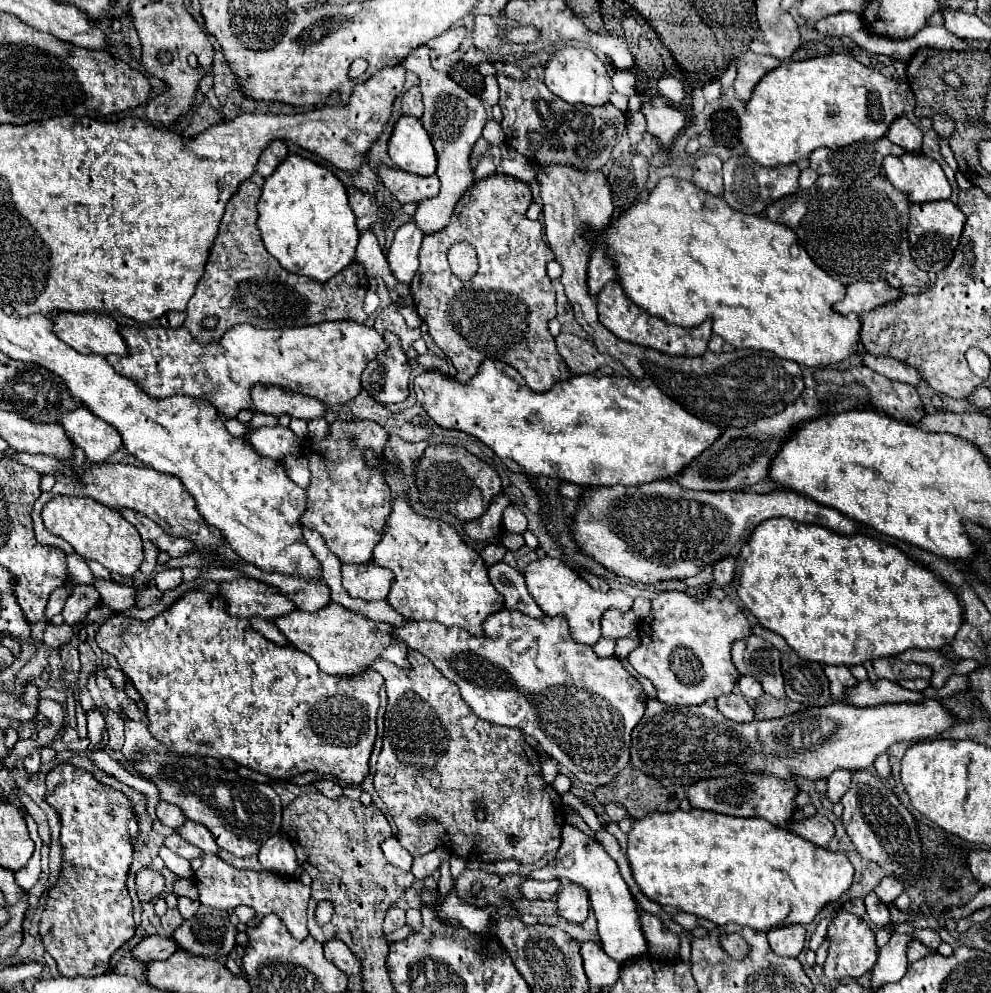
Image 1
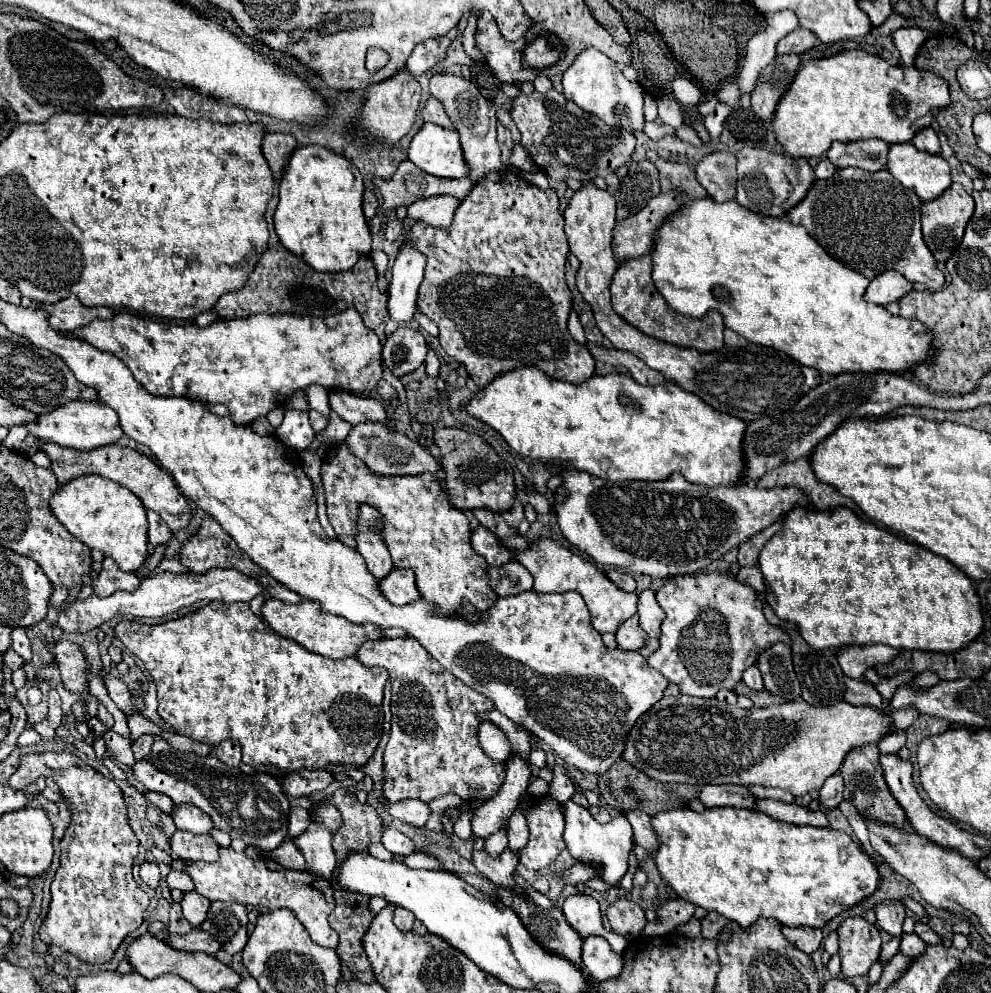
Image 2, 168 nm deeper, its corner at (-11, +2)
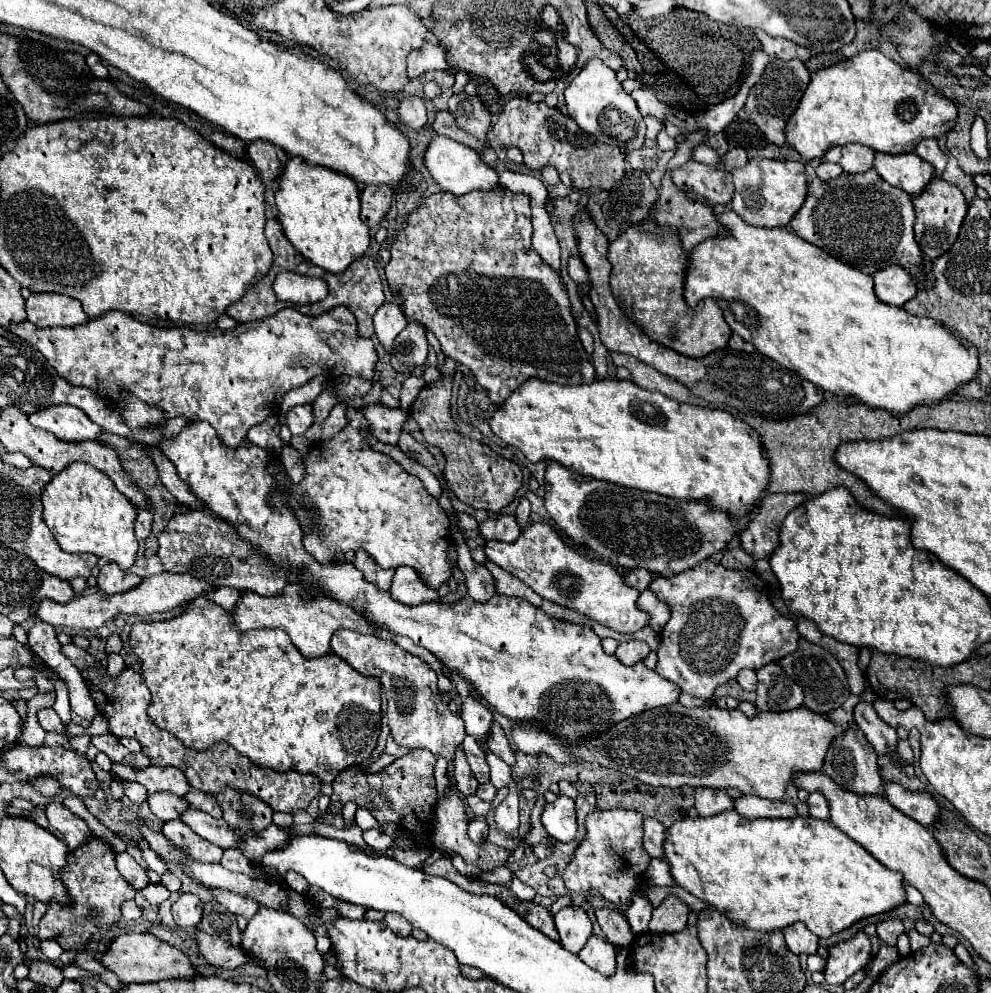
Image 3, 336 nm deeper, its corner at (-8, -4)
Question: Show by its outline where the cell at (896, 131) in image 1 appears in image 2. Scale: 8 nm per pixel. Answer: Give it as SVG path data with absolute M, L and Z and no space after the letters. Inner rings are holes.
M924 128L920 130L912 144L918 148L918 150L924 150L924 152L930 152L930 154L940 154L940 142L938 142L938 136L932 128Z

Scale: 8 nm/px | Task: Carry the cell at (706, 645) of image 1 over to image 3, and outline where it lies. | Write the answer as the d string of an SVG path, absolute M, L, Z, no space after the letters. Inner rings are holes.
M705 560L677 576L657 576L649 590L671 610L671 618L661 630L655 672L695 698L711 700L715 690L735 680L743 668L757 670L797 650L795 620L783 618L771 606L765 582L753 570L727 570Z

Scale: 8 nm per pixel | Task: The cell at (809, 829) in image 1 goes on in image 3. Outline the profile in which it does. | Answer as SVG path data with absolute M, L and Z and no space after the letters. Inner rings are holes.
M743 796L739 800L735 800L735 810L749 818L749 820L757 820L757 818L785 818L785 820L793 820L797 818L797 810L791 802L785 800L765 800L759 796Z

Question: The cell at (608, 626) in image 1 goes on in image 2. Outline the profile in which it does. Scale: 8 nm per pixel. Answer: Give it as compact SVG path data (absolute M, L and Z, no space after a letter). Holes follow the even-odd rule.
M632 616L616 632L616 642L620 650L640 650L648 644L648 634L640 628L638 616Z

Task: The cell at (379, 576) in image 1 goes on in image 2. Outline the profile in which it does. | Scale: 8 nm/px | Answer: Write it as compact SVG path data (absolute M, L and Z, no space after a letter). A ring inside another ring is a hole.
M394 568L384 580L380 580L380 590L388 600L392 600L392 604L398 604L398 606L420 598L412 570Z

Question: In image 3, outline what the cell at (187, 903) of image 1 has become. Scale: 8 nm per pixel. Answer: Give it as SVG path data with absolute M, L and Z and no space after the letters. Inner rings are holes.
M181 894L173 902L171 912L173 912L173 920L175 920L177 926L181 926L181 928L195 928L201 922L203 902L195 894Z

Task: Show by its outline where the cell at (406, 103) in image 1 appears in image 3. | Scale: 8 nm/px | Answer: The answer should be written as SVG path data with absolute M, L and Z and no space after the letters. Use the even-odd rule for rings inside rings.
M447 110L435 114L435 120L433 120L431 128L433 128L437 134L447 136L447 138L451 138L451 140L457 140L457 142L461 142L461 144L465 144L465 146L469 146L469 148L473 148L473 150L477 150L477 152L483 148L483 144L481 144L477 138L465 134L465 132L455 124L455 118L453 118Z

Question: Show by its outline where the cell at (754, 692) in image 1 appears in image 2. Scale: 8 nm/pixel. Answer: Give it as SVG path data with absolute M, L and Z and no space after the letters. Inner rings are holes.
M750 666L744 674L742 674L742 680L748 688L752 690L764 690L764 684L762 684L762 676L760 676L760 670L756 666Z

